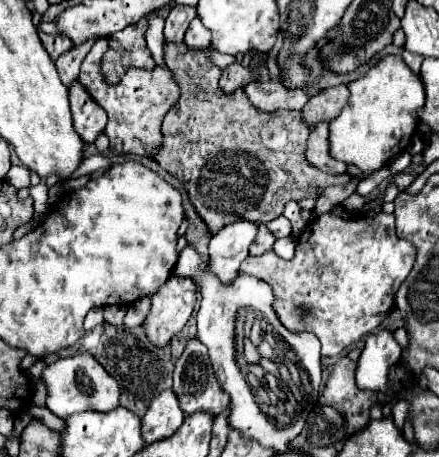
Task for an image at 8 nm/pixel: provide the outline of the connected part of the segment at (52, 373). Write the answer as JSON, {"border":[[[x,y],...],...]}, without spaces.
{"border":[[[88,352],[70,356],[70,358],[60,358],[58,362],[50,364],[42,372],[42,380],[48,386],[46,408],[62,420],[66,420],[66,416],[72,416],[76,412],[84,412],[84,410],[108,412],[108,410],[114,410],[120,406],[118,382],[106,370],[102,370],[98,360],[94,360],[94,356],[90,356]]]}

